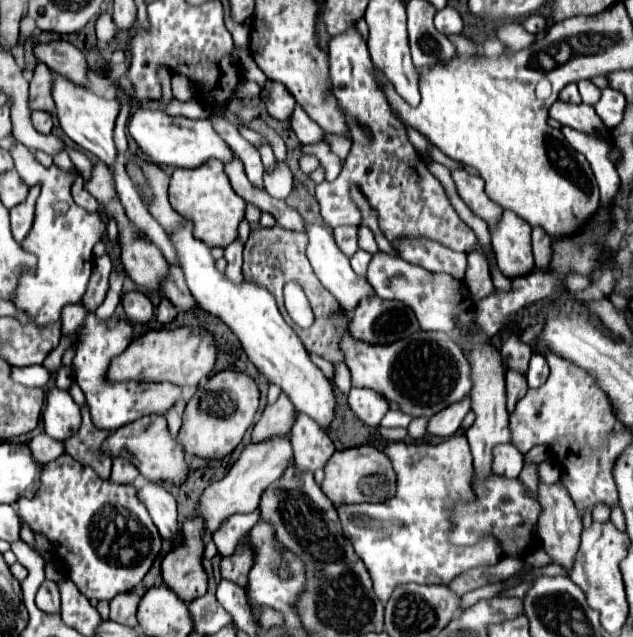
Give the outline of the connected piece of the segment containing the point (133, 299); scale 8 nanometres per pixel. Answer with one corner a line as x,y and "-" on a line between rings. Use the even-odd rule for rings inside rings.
131,291
131,293
125,293
123,301
121,301
123,309
125,309
125,315
127,319
137,325
137,323
149,323
153,317
155,317
155,309
153,309
153,303
149,301
149,297
145,293
139,293
139,291

